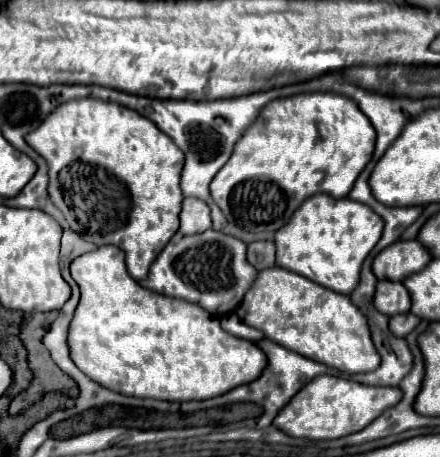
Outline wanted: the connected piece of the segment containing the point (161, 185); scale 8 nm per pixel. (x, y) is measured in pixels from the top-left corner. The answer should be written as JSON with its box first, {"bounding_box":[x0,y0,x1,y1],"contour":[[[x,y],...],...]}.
{"bounding_box":[26,98,182,280],"contour":[[[94,98],[70,100],[56,106],[54,112],[50,112],[50,116],[26,136],[26,142],[46,160],[50,200],[64,214],[68,226],[86,242],[96,246],[114,244],[122,248],[126,252],[126,268],[130,276],[134,276],[134,280],[146,278],[150,264],[180,226],[182,150],[178,150],[176,144],[152,124],[152,120],[140,116],[136,110]]]}

